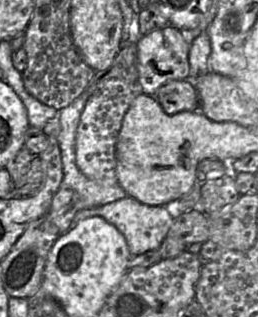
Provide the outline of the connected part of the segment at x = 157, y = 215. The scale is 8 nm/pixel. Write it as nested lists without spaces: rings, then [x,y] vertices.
[[[126,196],[125,198],[103,206],[86,208],[78,211],[71,224],[78,224],[79,221],[93,216],[104,218],[124,235],[129,252],[132,256],[141,255],[147,251],[159,249],[174,222],[174,219],[172,219],[164,206],[149,206],[142,204],[130,196]]]

